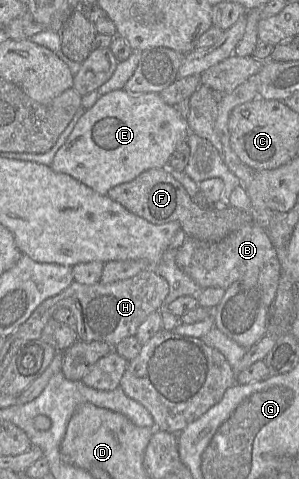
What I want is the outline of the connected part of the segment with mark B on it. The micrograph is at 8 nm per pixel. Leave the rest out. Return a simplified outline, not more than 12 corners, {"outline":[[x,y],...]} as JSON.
{"outline":[[252,222],[219,242],[186,237],[177,266],[201,288],[257,278],[271,308],[277,249]]}

